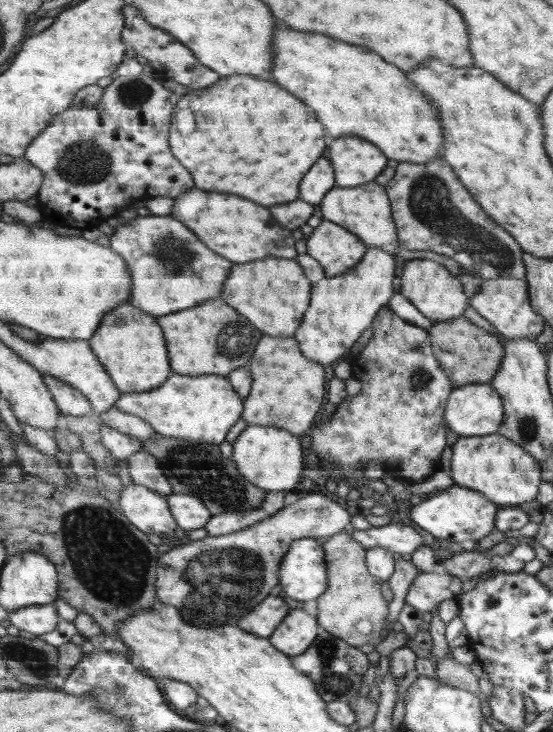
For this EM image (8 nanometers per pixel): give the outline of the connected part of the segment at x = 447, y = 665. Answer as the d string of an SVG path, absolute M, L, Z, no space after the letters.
M451 654L446 659L437 659L436 678L440 681L448 681L452 688L466 690L478 696L479 680L472 674L468 664L458 664L453 660Z

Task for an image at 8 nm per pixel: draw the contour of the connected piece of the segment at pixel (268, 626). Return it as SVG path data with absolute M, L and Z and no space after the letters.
M268 596L236 625L258 637L269 638L288 614L288 604L280 596Z

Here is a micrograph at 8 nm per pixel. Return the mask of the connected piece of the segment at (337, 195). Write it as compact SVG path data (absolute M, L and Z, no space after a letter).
M370 181L348 188L334 186L319 205L324 219L353 231L368 248L380 247L390 254L398 253L397 226L393 220L392 204L388 192L377 182Z

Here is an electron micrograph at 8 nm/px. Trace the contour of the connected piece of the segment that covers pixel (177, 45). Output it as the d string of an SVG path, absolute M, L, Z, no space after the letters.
M127 4L125 13L127 20L124 32L125 42L129 48L135 50L140 59L147 62L149 70L163 71L169 79L173 79L182 85L187 85L190 91L202 90L202 88L214 85L220 80L218 72L212 70L209 66L201 64L201 59L198 58L197 54L194 54L194 51L185 42L182 42L167 30L152 26L142 16L142 10Z

